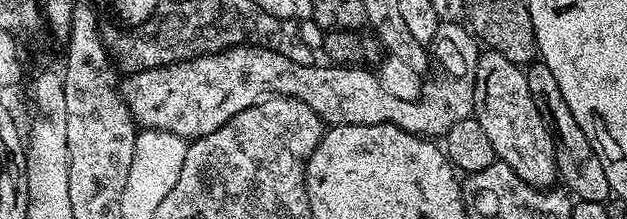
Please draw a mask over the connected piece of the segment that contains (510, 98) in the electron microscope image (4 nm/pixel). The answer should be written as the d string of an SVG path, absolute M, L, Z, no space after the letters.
M491 50L481 51L476 63L472 110L478 126L486 130L494 145L497 161L508 164L522 182L547 189L558 180L554 142L542 122L542 114L538 114L538 106L534 106L534 98L530 98L530 86L526 86L524 73L525 69L510 62L510 58L502 58L502 54Z

